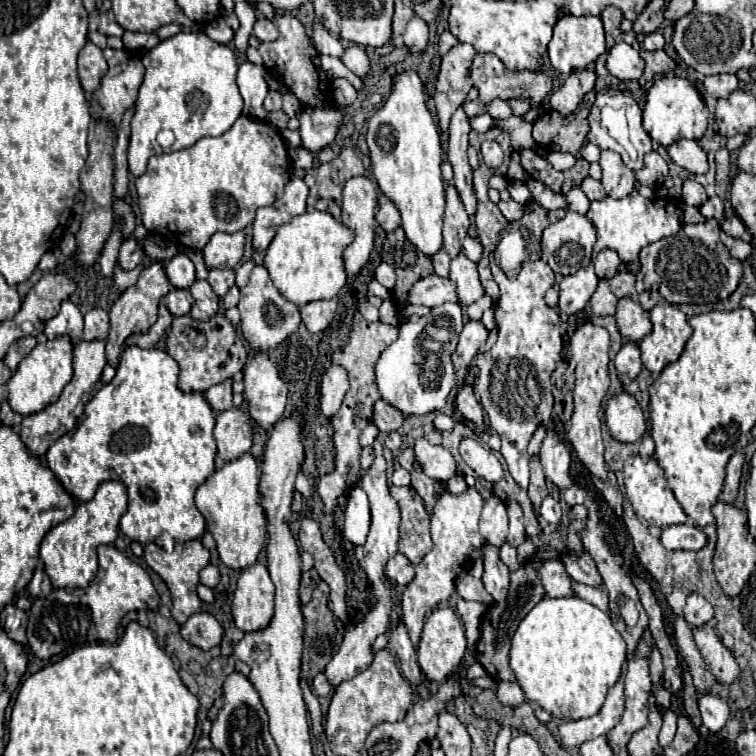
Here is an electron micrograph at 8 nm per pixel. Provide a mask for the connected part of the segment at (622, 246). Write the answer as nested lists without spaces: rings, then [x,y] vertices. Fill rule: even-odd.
[[[632,190],[626,198],[620,198],[620,200],[614,200],[614,198],[606,196],[604,200],[590,202],[590,210],[588,210],[586,216],[596,226],[598,240],[594,244],[594,252],[598,254],[600,250],[610,248],[610,250],[618,252],[622,262],[638,260],[638,254],[644,246],[648,246],[652,242],[658,242],[660,238],[672,236],[674,232],[678,232],[682,228],[676,206],[670,200],[644,198],[644,196],[638,194],[638,190]]]

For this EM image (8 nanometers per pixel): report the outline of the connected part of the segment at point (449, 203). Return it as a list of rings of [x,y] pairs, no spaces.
[[[446,184],[446,210],[444,210],[442,234],[444,234],[444,248],[452,258],[460,252],[462,240],[468,234],[468,226],[470,220],[458,196],[458,190],[454,188],[454,184]]]

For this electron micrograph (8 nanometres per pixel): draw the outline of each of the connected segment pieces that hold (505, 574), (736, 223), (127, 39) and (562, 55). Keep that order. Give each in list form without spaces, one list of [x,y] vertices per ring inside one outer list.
[[[486,544],[482,558],[484,558],[484,576],[482,576],[484,588],[492,596],[492,604],[498,604],[508,594],[508,588],[510,588],[510,572],[500,562],[498,548]]]
[[[730,216],[730,218],[726,218],[720,226],[722,226],[724,232],[730,232],[730,236],[738,236],[738,238],[740,238],[742,232],[746,230],[746,226],[742,224],[742,220],[740,220],[738,216]]]
[[[124,32],[122,36],[124,40],[124,48],[128,52],[134,52],[134,50],[150,50],[154,48],[154,44],[160,42],[160,38],[152,32],[152,34],[142,34],[142,32]]]
[[[562,16],[558,20],[558,24],[554,26],[554,36],[548,44],[548,56],[552,66],[562,72],[562,74],[570,74],[570,70],[578,70],[578,68],[586,68],[592,62],[596,62],[598,56],[606,54],[606,38],[604,38],[604,26],[602,20],[598,16]]]

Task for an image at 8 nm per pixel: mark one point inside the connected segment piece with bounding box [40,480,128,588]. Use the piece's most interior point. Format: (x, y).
(68, 551)

